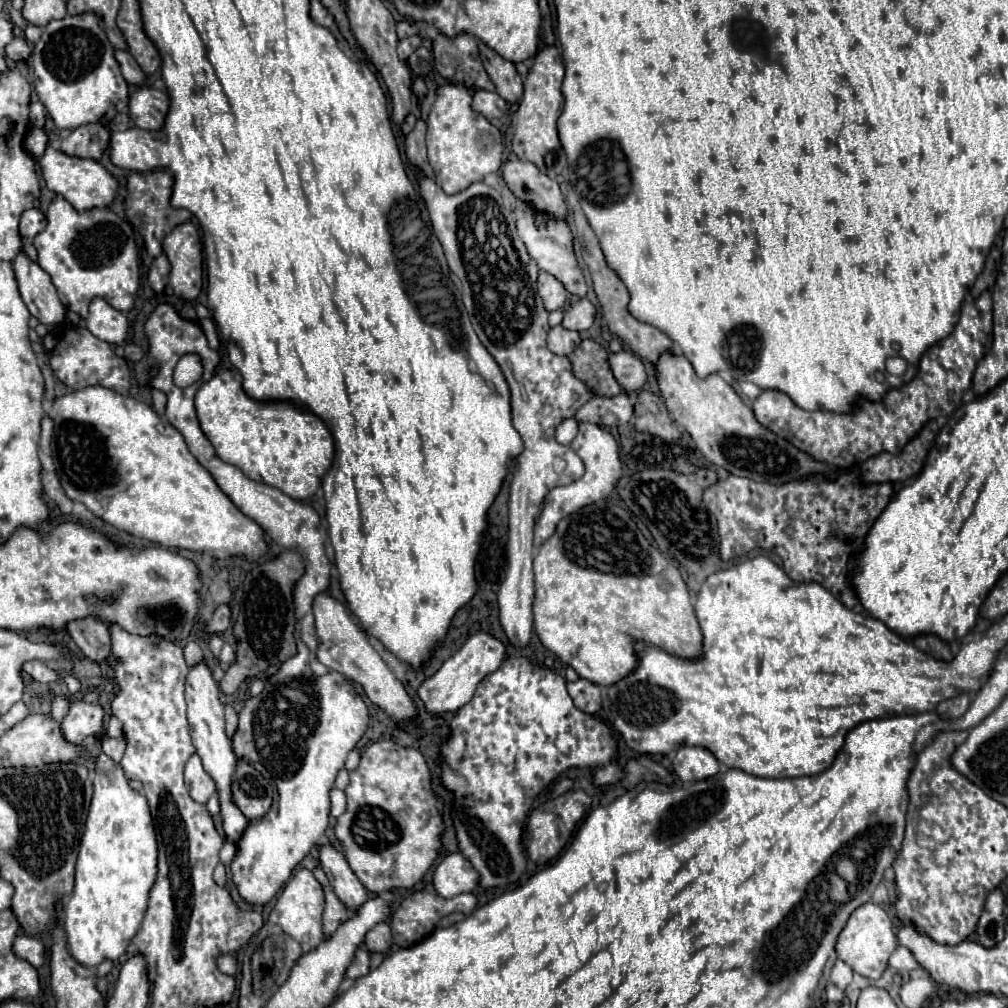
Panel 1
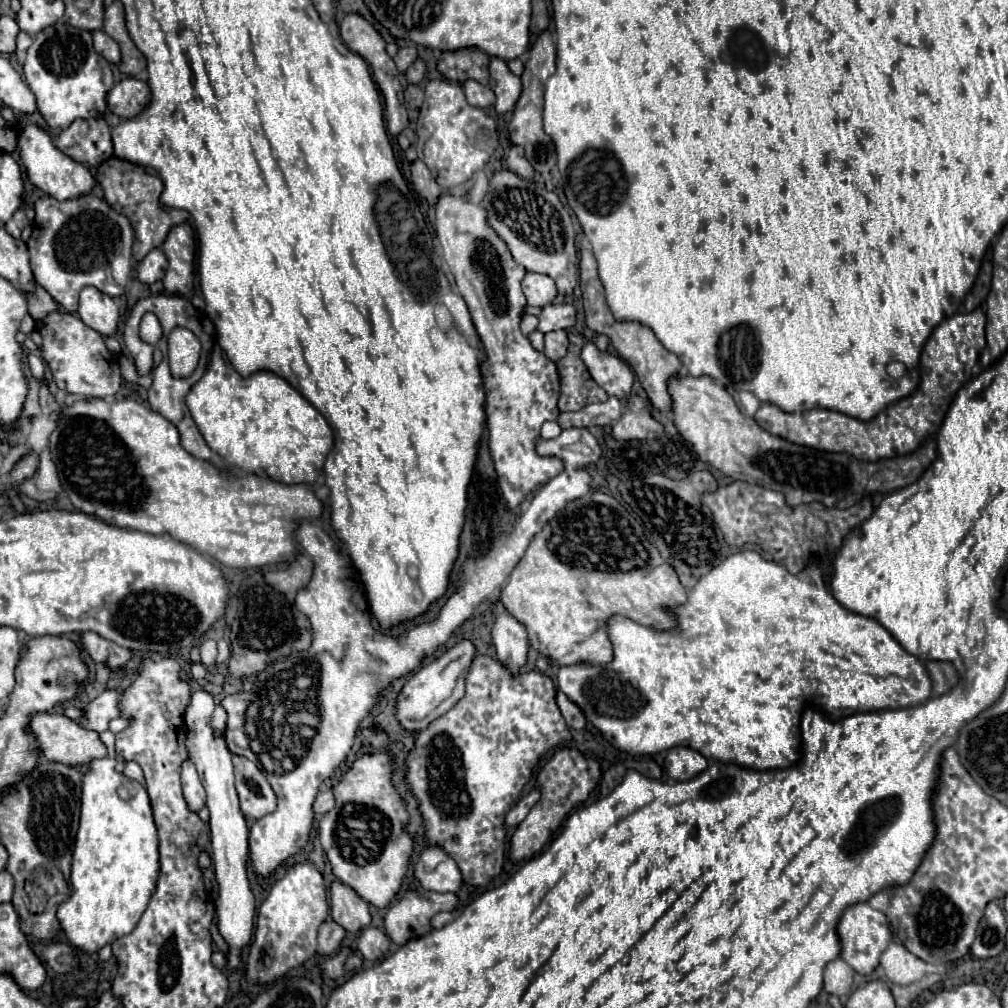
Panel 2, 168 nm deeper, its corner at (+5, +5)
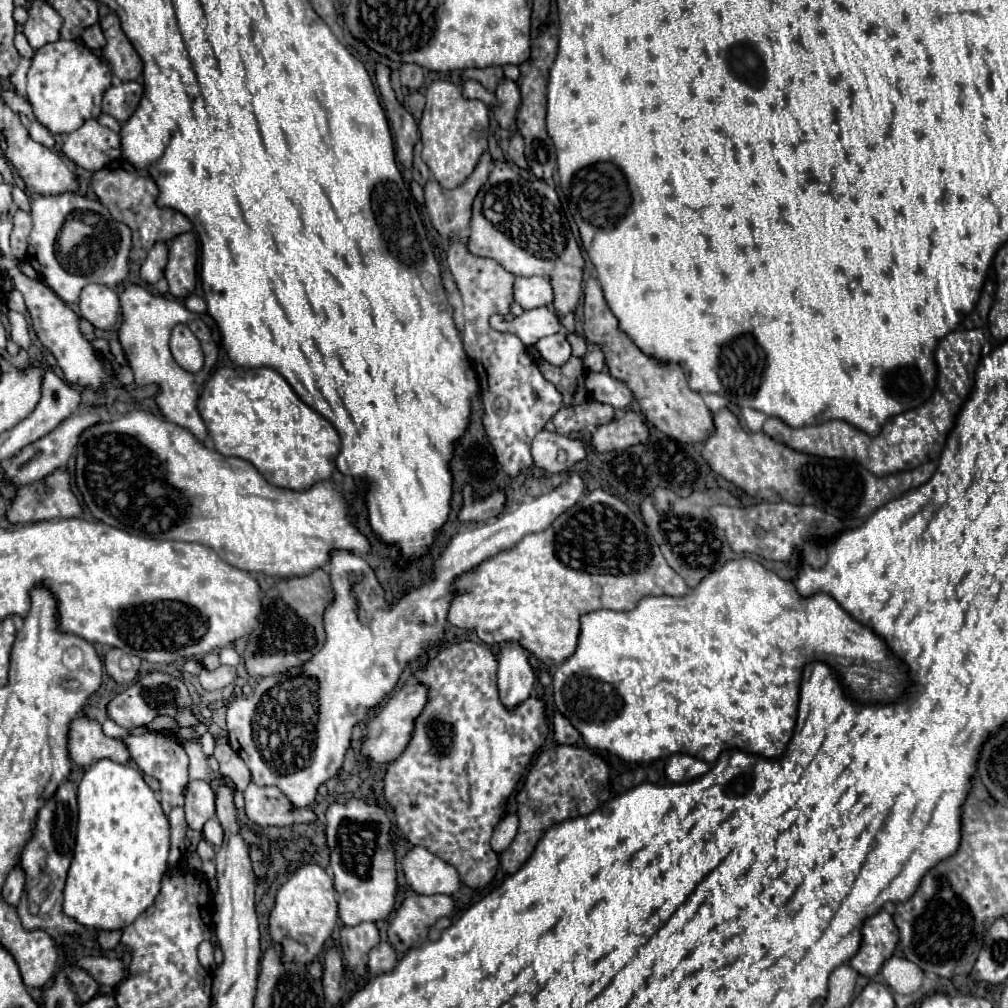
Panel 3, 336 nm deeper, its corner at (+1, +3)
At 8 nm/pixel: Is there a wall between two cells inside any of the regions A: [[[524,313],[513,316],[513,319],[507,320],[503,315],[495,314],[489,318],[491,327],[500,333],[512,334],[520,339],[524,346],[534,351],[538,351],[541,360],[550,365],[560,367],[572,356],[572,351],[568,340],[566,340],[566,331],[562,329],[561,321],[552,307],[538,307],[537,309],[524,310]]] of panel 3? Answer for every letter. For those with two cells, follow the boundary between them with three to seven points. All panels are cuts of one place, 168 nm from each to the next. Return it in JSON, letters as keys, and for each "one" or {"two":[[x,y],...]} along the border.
{"A":{"two":[[563,330],[539,338],[528,347]]}}

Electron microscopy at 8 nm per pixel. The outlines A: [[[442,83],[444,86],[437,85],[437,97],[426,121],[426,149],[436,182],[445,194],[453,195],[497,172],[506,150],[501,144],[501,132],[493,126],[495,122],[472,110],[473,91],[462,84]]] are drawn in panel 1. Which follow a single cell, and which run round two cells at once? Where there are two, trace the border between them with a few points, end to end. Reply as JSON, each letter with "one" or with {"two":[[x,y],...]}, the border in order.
{"A":"one"}

